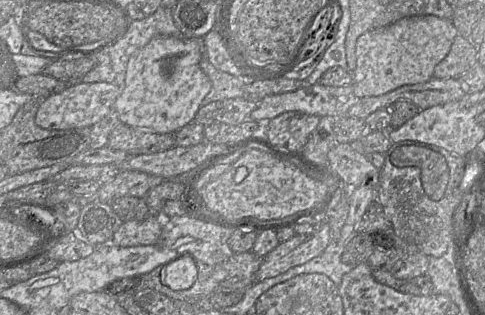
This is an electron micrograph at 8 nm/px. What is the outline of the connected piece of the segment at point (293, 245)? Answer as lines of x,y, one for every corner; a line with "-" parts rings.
325,221
322,228
310,235
298,235
280,243
268,253
256,273
256,281
264,281
285,273
321,255
330,245
330,227

